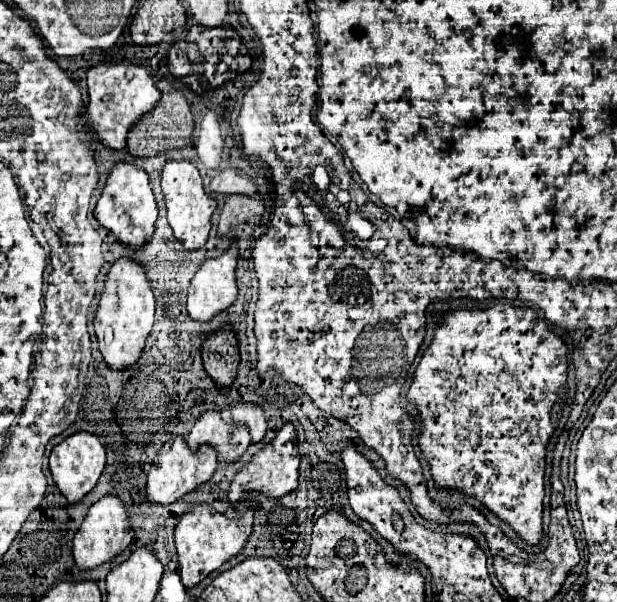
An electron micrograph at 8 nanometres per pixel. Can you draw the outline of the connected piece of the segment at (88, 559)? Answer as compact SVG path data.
M102 497L98 503L94 503L88 511L88 515L82 521L82 527L74 535L72 545L72 557L80 571L96 569L108 561L112 561L116 555L120 555L134 539L134 531L130 527L126 507L118 497Z

